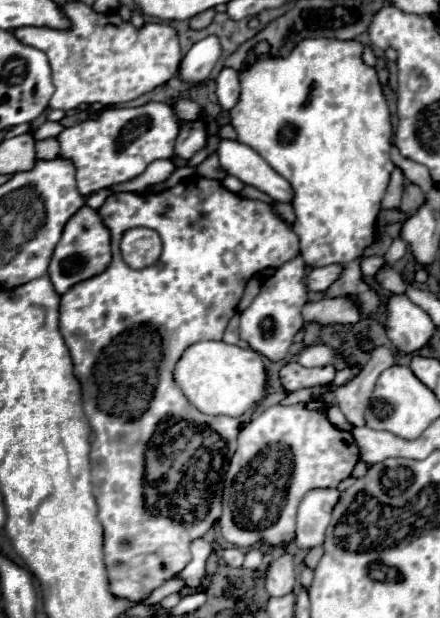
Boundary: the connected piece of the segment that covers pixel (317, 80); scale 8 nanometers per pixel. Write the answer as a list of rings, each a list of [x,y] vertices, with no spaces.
[[[305,38],[305,42],[301,42],[301,46],[297,46],[293,50],[293,54],[289,54],[289,58],[273,58],[269,54],[269,44],[267,42],[259,42],[257,44],[257,60],[249,66],[245,66],[241,70],[241,98],[237,102],[237,106],[233,106],[231,114],[231,126],[237,132],[237,140],[241,144],[251,146],[257,154],[261,154],[269,166],[279,172],[285,180],[289,180],[289,184],[295,190],[295,198],[293,198],[293,208],[295,208],[295,224],[293,230],[299,236],[301,242],[301,256],[305,260],[307,266],[327,266],[327,264],[345,264],[345,270],[341,274],[341,278],[327,290],[327,296],[355,296],[357,298],[357,306],[361,308],[361,312],[371,314],[377,310],[377,306],[381,304],[381,300],[377,298],[377,294],[363,284],[361,280],[361,270],[359,270],[359,256],[363,254],[363,248],[369,246],[373,242],[373,234],[375,234],[375,218],[381,210],[381,198],[385,194],[385,188],[389,184],[389,176],[391,170],[395,168],[391,158],[389,158],[389,150],[391,150],[391,138],[393,138],[393,128],[391,128],[391,120],[389,120],[389,106],[387,100],[383,96],[383,88],[379,84],[377,72],[375,68],[367,66],[363,62],[363,44],[357,40],[349,40],[349,42],[341,42],[337,38]]]

